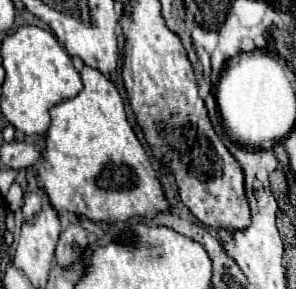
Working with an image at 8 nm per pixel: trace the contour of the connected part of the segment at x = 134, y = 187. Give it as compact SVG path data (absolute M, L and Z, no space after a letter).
M84 66L80 76L84 84L82 92L50 108L52 120L44 134L42 156L36 162L40 190L48 198L48 204L60 216L64 214L82 216L82 218L90 218L94 222L106 222L106 224L126 222L130 218L144 218L146 222L150 222L158 214L172 210L172 204L164 194L162 182L158 180L156 170L152 168L152 162L126 116L126 106L118 88L104 74L100 74L96 68L90 68L90 66Z

